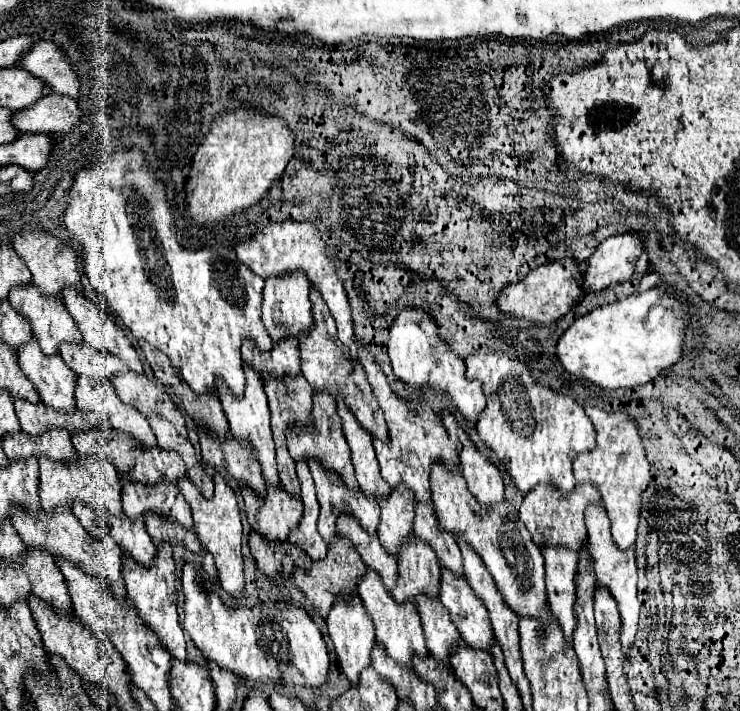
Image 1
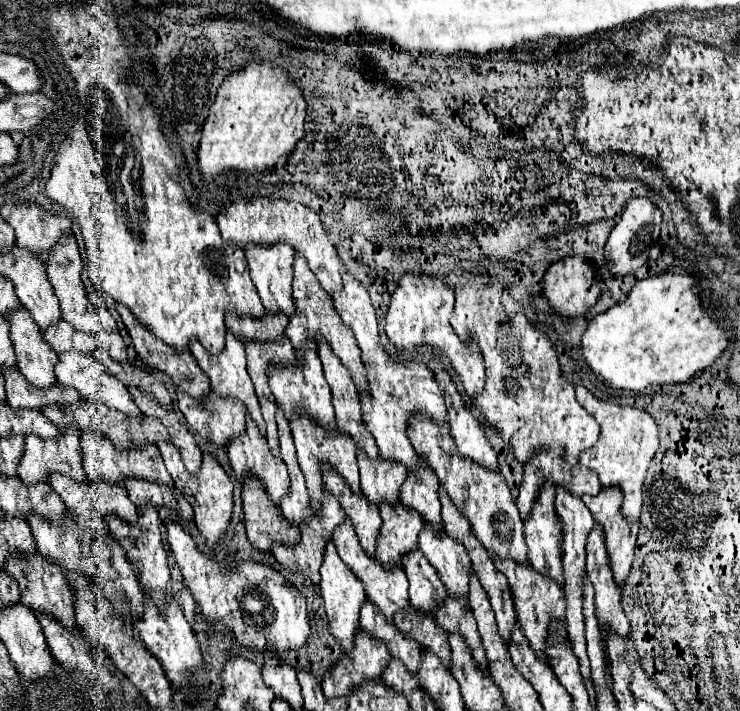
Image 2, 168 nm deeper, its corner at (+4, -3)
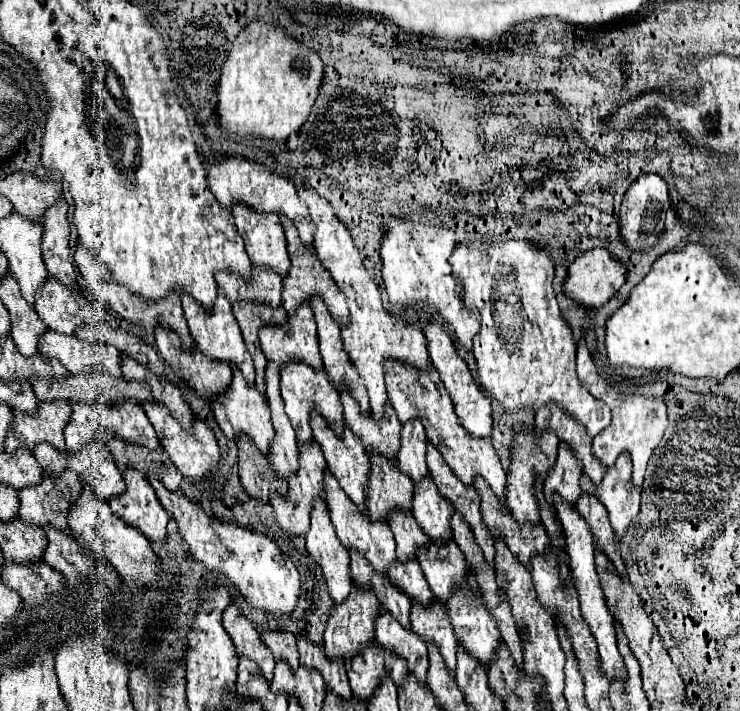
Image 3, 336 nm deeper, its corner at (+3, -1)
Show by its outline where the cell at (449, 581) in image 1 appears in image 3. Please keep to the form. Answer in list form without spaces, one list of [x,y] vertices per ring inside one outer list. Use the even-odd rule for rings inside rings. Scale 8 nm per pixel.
[[[425,478],[421,486],[413,490],[413,516],[423,528],[423,532],[433,542],[447,542],[451,540],[451,516],[453,506],[437,494],[437,486],[433,486],[433,478]]]

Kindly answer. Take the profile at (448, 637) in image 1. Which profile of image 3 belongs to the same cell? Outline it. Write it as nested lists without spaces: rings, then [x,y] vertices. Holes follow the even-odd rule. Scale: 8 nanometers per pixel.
[[[393,514],[393,518],[389,518],[389,526],[395,534],[397,558],[401,562],[415,558],[417,548],[429,544],[429,538],[425,538],[421,526],[417,526],[417,522],[411,514]]]

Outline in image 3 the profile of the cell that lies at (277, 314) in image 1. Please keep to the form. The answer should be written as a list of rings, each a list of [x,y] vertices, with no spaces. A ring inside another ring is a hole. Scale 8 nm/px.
[[[233,204],[231,212],[235,218],[235,228],[245,240],[251,262],[273,268],[285,276],[289,270],[289,254],[279,216],[259,214],[245,204]]]

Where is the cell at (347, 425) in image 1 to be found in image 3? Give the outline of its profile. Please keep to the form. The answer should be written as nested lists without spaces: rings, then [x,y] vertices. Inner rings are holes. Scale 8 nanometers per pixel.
[[[313,298],[313,302],[309,302],[309,306],[315,312],[321,356],[323,356],[323,364],[325,364],[325,370],[327,370],[329,378],[335,382],[337,388],[339,388],[341,382],[349,382],[351,394],[355,396],[359,406],[367,412],[369,410],[369,406],[365,406],[367,390],[365,390],[365,384],[361,382],[357,370],[353,370],[353,364],[349,362],[349,356],[345,354],[337,322],[329,314],[329,310],[325,310],[325,302],[321,302],[321,298]]]

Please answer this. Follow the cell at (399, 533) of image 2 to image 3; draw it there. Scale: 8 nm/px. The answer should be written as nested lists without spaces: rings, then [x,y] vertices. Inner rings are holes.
[[[367,450],[371,460],[369,470],[369,490],[365,490],[365,506],[373,520],[385,518],[389,510],[403,508],[411,510],[413,498],[413,482],[397,470],[397,462],[389,462],[389,458],[381,458],[377,450]]]

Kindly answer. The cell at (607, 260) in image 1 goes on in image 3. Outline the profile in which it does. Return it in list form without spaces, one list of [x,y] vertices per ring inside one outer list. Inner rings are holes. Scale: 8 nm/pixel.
[[[647,172],[643,176],[639,176],[629,190],[623,196],[623,204],[621,204],[621,238],[623,242],[631,248],[631,250],[645,250],[651,248],[659,234],[663,232],[663,224],[665,224],[665,212],[669,210],[671,200],[669,200],[669,188],[667,182],[663,180],[661,174],[655,172]]]

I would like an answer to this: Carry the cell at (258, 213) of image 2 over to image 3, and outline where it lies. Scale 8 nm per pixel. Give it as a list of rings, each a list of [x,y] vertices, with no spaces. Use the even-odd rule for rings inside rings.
[[[211,154],[207,158],[207,162],[209,162],[209,166],[207,166],[209,190],[221,202],[221,206],[231,208],[235,202],[241,202],[241,204],[247,204],[247,206],[251,206],[253,210],[259,210],[259,212],[283,212],[289,220],[293,220],[295,228],[299,230],[299,236],[301,236],[303,244],[313,246],[313,234],[311,234],[313,226],[309,222],[305,202],[299,200],[293,182],[289,182],[287,178],[275,174],[267,166],[263,166],[259,162],[253,162],[253,160],[247,160],[243,156],[219,158],[219,156]]]

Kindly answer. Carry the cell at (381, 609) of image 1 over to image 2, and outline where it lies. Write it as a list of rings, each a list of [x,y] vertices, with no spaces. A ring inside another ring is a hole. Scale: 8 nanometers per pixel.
[[[346,518],[346,522],[336,528],[334,532],[334,544],[336,544],[336,550],[338,550],[338,556],[342,558],[342,562],[356,574],[356,578],[364,584],[364,590],[366,590],[366,596],[368,600],[378,608],[378,612],[382,616],[386,616],[388,622],[394,622],[394,614],[398,610],[408,610],[410,608],[410,602],[408,602],[408,580],[404,578],[404,570],[396,570],[396,572],[388,572],[382,568],[382,564],[378,560],[372,560],[366,556],[366,552],[360,548],[358,544],[358,538],[356,538],[356,532],[350,524],[350,520]]]

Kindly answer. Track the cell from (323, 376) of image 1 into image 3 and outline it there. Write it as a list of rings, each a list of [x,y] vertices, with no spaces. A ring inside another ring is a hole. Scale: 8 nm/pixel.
[[[283,214],[279,216],[281,218],[281,224],[283,224],[283,230],[285,230],[285,238],[287,238],[287,252],[289,252],[289,258],[291,258],[291,268],[289,268],[289,274],[285,274],[283,278],[283,306],[289,314],[293,314],[303,302],[309,302],[313,296],[321,296],[329,308],[329,312],[333,314],[335,320],[343,320],[347,322],[349,318],[349,310],[347,310],[347,302],[345,302],[345,296],[341,294],[339,286],[333,282],[329,270],[321,264],[319,256],[315,254],[315,250],[303,246],[299,234],[297,234],[297,228],[293,226],[293,222],[289,222],[289,218],[285,218]]]

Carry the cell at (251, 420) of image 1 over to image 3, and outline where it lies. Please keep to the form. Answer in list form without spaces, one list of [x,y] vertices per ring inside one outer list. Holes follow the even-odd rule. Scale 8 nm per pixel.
[[[217,290],[217,302],[213,302],[213,310],[209,310],[209,314],[205,314],[205,310],[201,310],[201,306],[197,306],[197,302],[193,302],[193,298],[189,298],[187,294],[181,294],[181,302],[183,302],[183,310],[185,310],[189,332],[191,332],[193,340],[197,342],[197,348],[209,358],[235,362],[241,368],[245,380],[249,384],[253,384],[255,366],[253,366],[251,354],[247,352],[245,342],[241,338],[241,330],[237,326],[237,320],[235,320],[235,316],[231,312],[231,302],[225,300],[225,294],[221,294],[221,290]]]

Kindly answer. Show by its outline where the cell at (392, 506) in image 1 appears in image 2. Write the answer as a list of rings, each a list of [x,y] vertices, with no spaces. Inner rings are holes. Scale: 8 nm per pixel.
[[[362,448],[356,454],[358,454],[358,466],[360,466],[362,492],[368,498],[368,502],[376,506],[398,504],[400,488],[408,476],[408,470],[402,464],[390,464],[384,460],[372,466],[372,462],[368,460]]]

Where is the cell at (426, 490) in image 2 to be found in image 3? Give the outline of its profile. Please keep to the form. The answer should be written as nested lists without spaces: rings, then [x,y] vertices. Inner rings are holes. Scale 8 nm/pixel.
[[[413,418],[413,422],[405,422],[401,428],[401,450],[399,450],[399,468],[413,482],[423,480],[429,470],[425,462],[425,430],[421,422]]]

